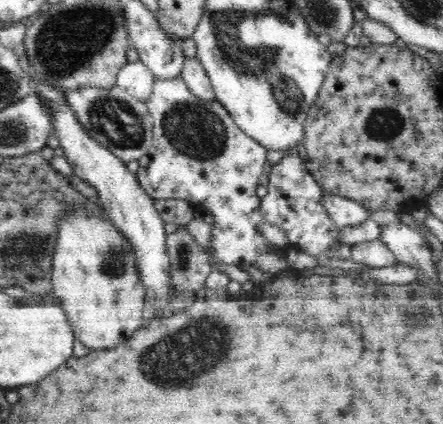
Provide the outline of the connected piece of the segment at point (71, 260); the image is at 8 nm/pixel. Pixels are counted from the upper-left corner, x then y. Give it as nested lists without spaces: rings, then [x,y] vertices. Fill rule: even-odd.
[[[82,208],[68,212],[66,219],[58,220],[56,234],[57,244],[51,259],[52,292],[58,297],[60,306],[65,310],[76,340],[94,350],[116,348],[145,325],[142,309],[147,303],[146,295],[138,274],[132,245],[121,232],[116,230],[103,209],[100,215]]]

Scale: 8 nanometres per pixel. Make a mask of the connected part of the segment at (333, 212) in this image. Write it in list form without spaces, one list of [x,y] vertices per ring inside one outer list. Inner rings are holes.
[[[324,192],[322,205],[326,207],[328,216],[339,229],[346,228],[346,226],[356,226],[356,224],[362,224],[369,219],[370,211],[367,207],[351,198]]]

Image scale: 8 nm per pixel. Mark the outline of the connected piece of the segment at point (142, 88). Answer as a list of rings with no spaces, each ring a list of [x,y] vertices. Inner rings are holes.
[[[141,61],[127,62],[117,72],[116,80],[129,96],[146,102],[152,94],[155,76]]]

